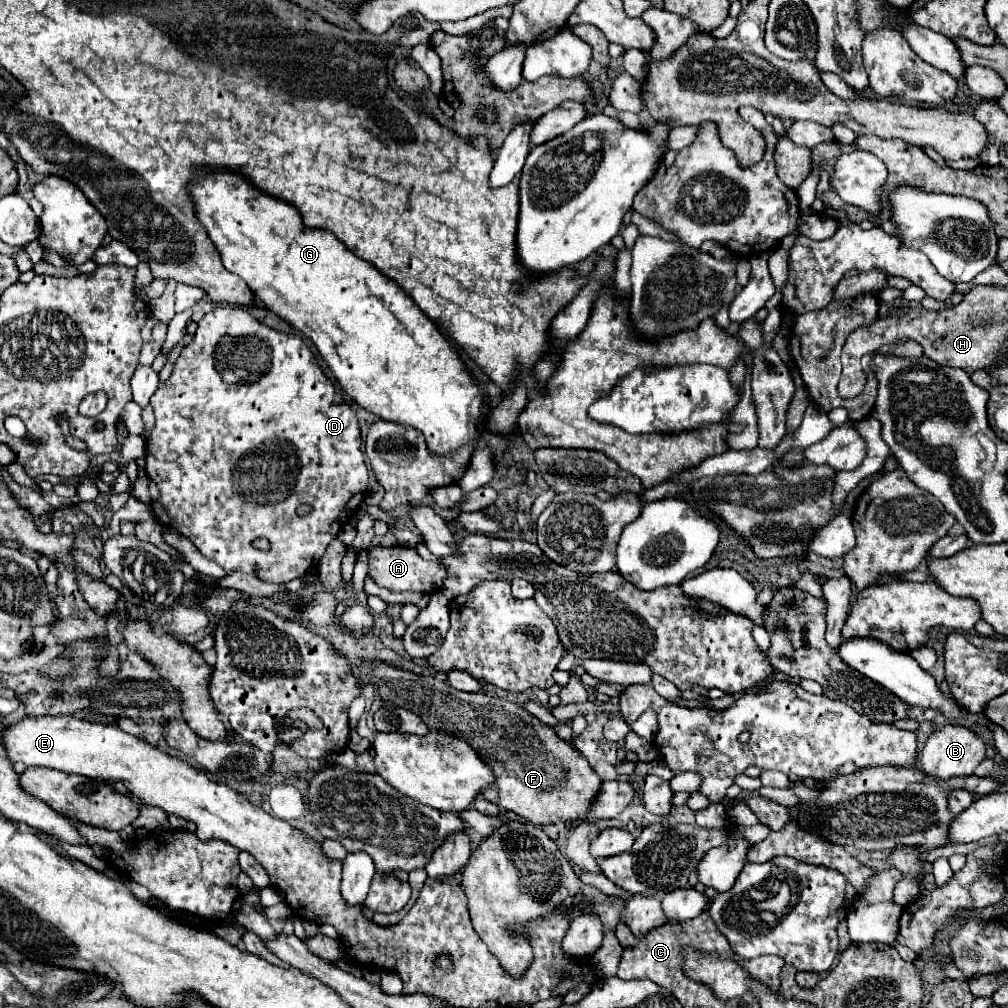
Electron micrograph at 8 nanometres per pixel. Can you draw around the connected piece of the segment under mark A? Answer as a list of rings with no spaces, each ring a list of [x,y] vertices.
[[[391,546],[391,548],[373,548],[369,550],[369,576],[373,576],[375,584],[381,588],[387,588],[391,592],[423,592],[433,594],[439,592],[443,586],[443,580],[447,576],[447,568],[441,560],[429,562],[423,560],[413,548],[407,546]]]

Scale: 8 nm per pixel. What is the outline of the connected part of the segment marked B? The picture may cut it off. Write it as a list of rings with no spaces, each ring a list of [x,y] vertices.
[[[945,724],[943,728],[935,730],[927,738],[927,742],[925,742],[925,746],[923,746],[921,754],[919,754],[919,764],[921,764],[923,772],[929,772],[929,774],[933,774],[937,778],[947,780],[947,778],[955,778],[955,776],[973,774],[973,770],[985,758],[985,752],[987,752],[985,742],[977,732],[973,732],[967,726],[959,726],[959,724]]]

